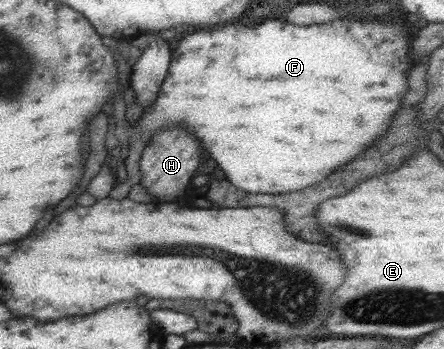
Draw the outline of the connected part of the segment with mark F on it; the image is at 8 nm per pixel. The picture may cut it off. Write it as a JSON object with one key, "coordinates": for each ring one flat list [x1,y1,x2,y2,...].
{"coordinates":[[339,18,321,25,294,26,266,21,252,33,242,25,192,33,172,53,162,93,140,117,138,133,148,135,176,123,186,125,228,181,248,193,274,195,310,187,358,157,368,141,376,141,390,127,392,115,408,91,404,71,413,63,410,37,396,22,360,23]]}

